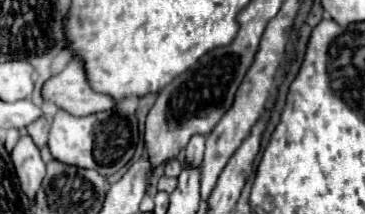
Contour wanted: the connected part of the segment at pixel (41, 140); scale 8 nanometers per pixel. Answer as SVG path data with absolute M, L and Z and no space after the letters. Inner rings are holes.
M45 117L37 119L35 123L31 123L31 125L27 127L27 133L29 133L29 137L33 139L33 143L35 143L39 149L43 149L43 147L47 145L49 127L51 127L51 121L49 121L49 119L45 119Z

